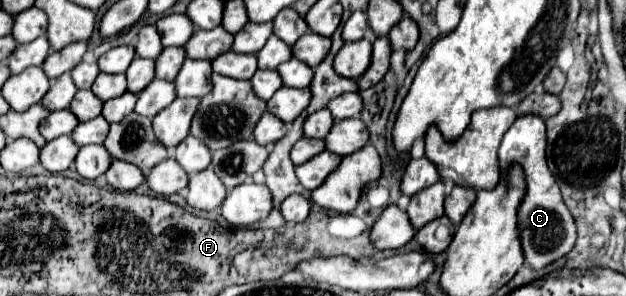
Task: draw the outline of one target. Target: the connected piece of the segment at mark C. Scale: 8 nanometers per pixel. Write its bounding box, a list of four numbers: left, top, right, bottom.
[500,114,576,270]

